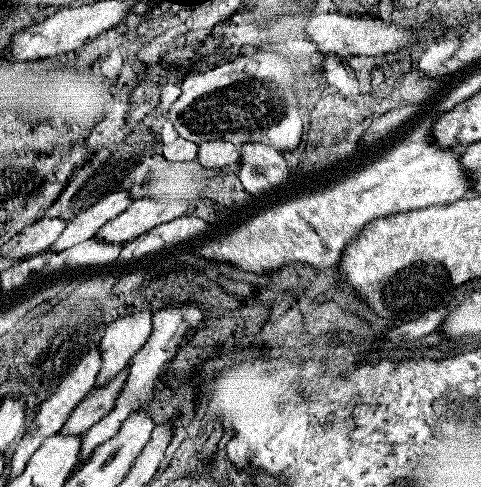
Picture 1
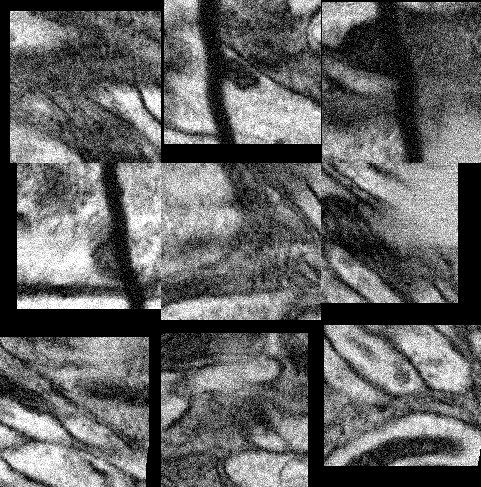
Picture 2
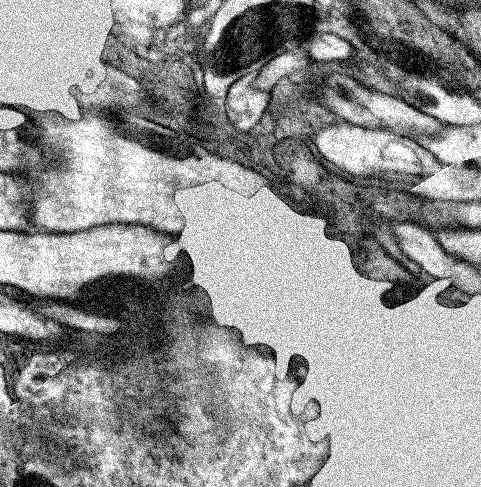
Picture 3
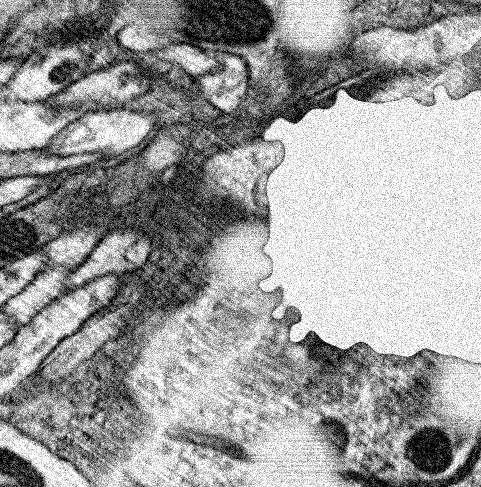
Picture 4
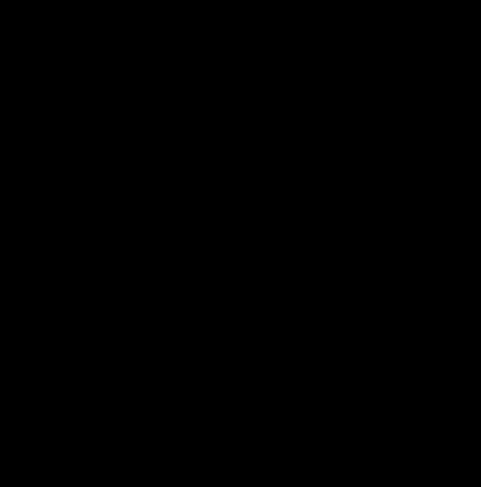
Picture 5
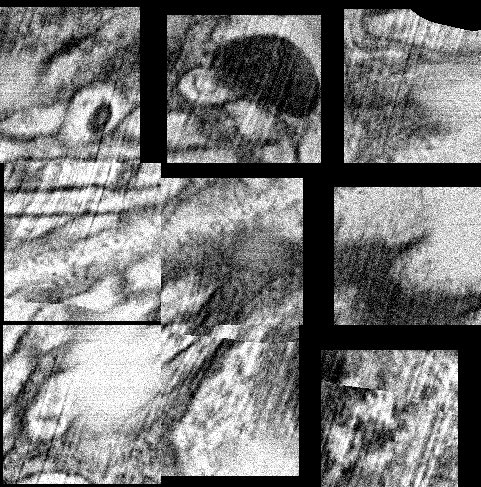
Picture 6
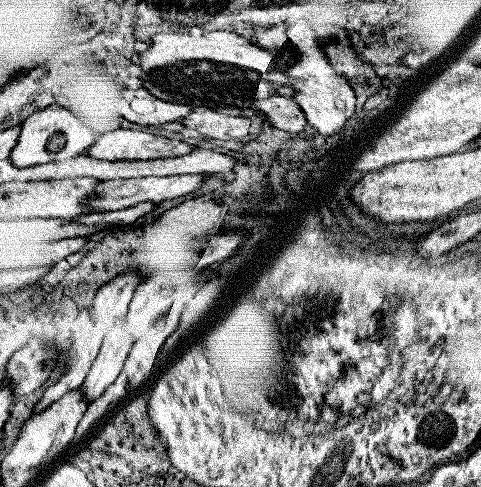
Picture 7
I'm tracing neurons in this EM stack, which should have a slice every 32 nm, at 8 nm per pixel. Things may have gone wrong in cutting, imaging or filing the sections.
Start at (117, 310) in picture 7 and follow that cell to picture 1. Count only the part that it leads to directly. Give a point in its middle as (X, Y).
(126, 334)

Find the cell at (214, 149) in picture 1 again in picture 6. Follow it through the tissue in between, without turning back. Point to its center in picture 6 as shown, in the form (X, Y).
(254, 122)

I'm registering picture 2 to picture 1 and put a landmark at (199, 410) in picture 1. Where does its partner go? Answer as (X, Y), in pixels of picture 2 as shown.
(264, 178)

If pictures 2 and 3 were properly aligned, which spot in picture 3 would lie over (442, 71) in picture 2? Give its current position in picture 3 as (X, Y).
(187, 321)

